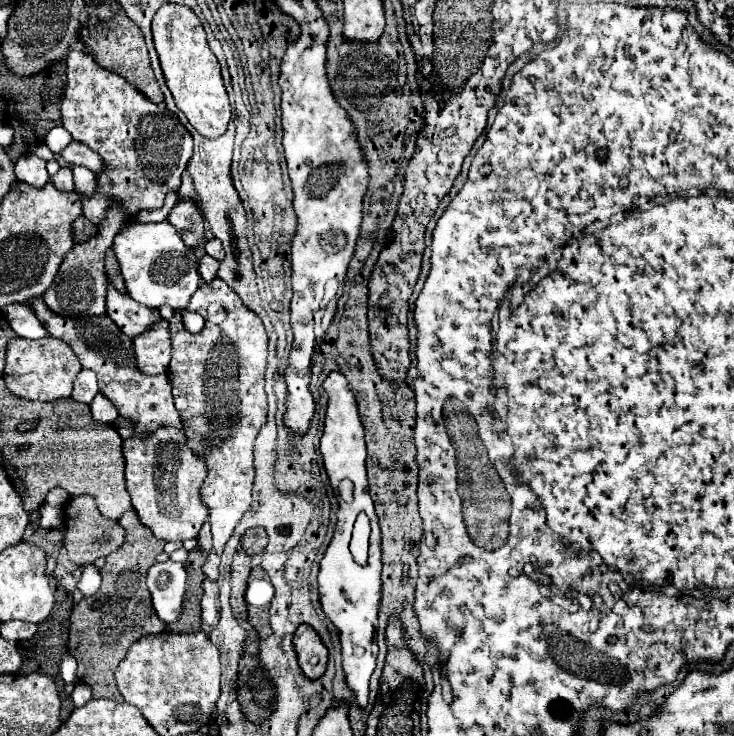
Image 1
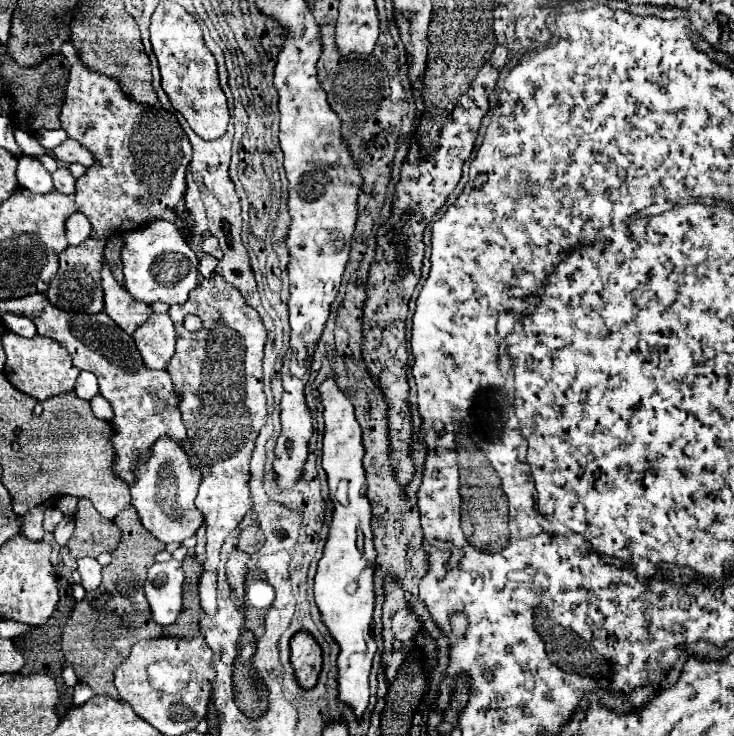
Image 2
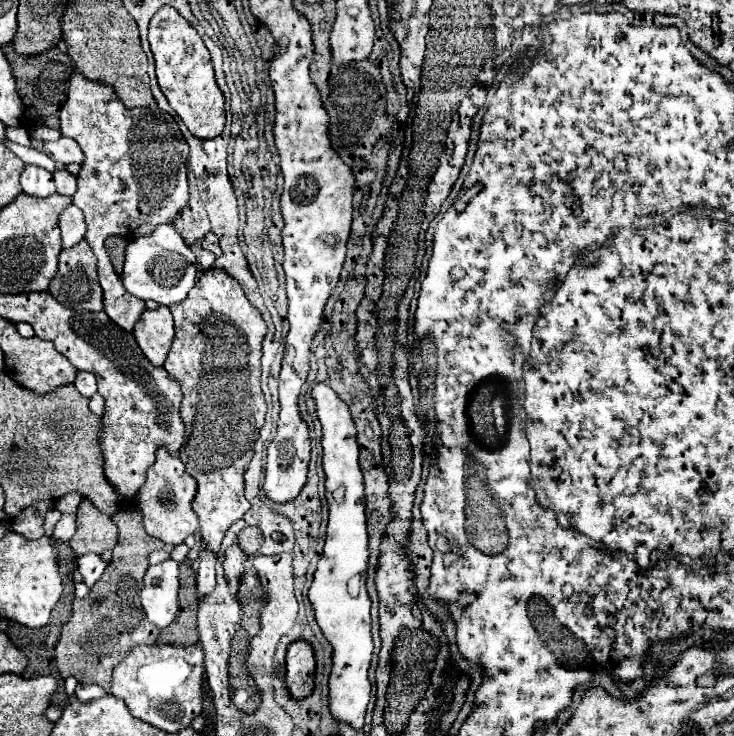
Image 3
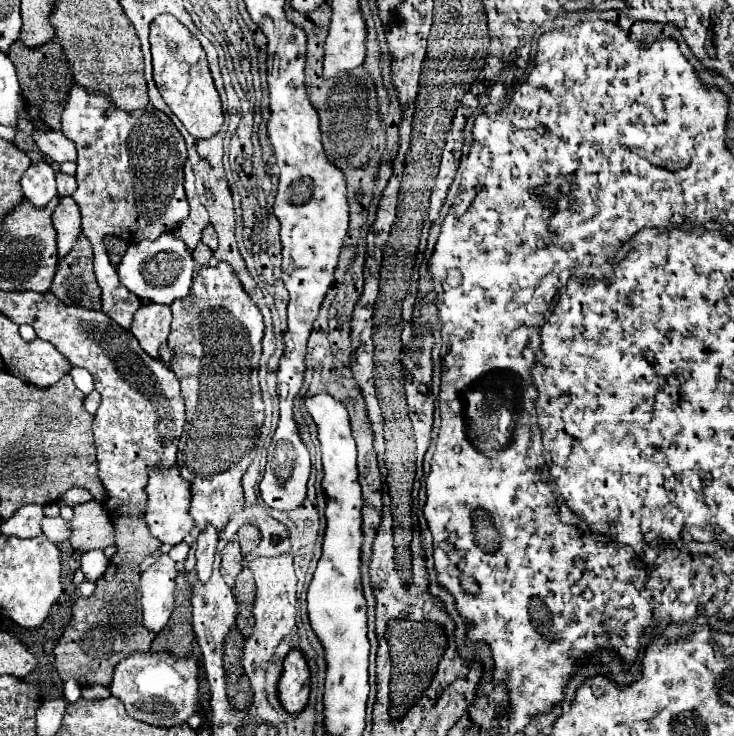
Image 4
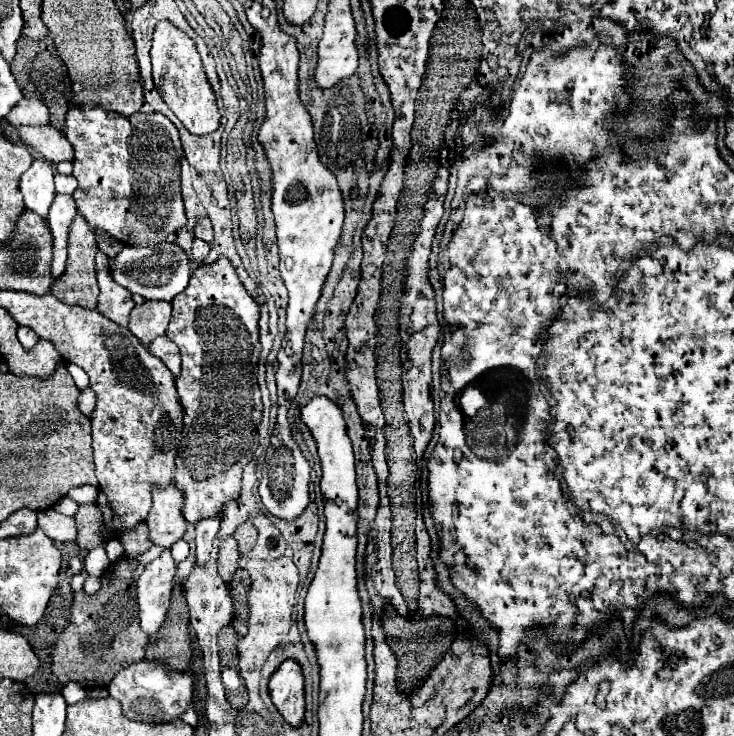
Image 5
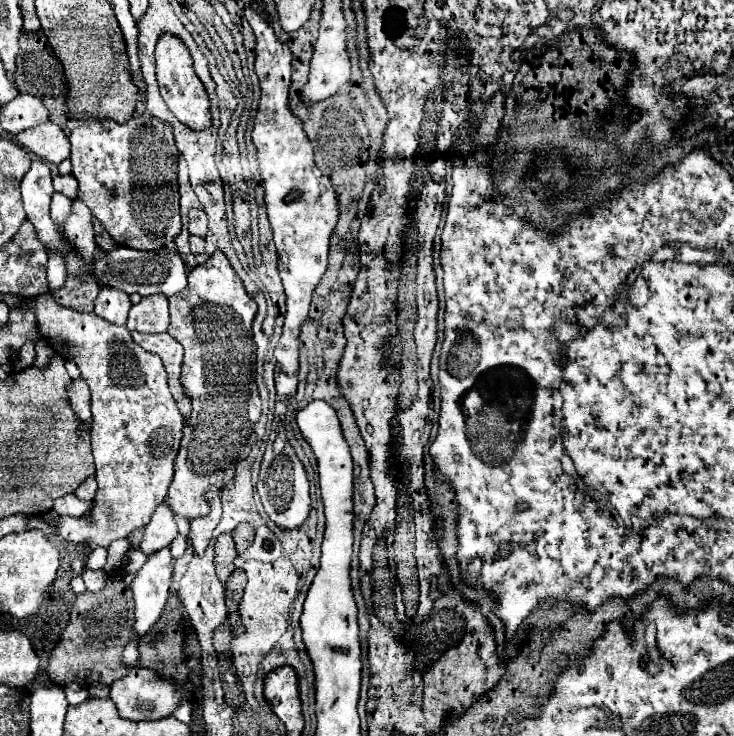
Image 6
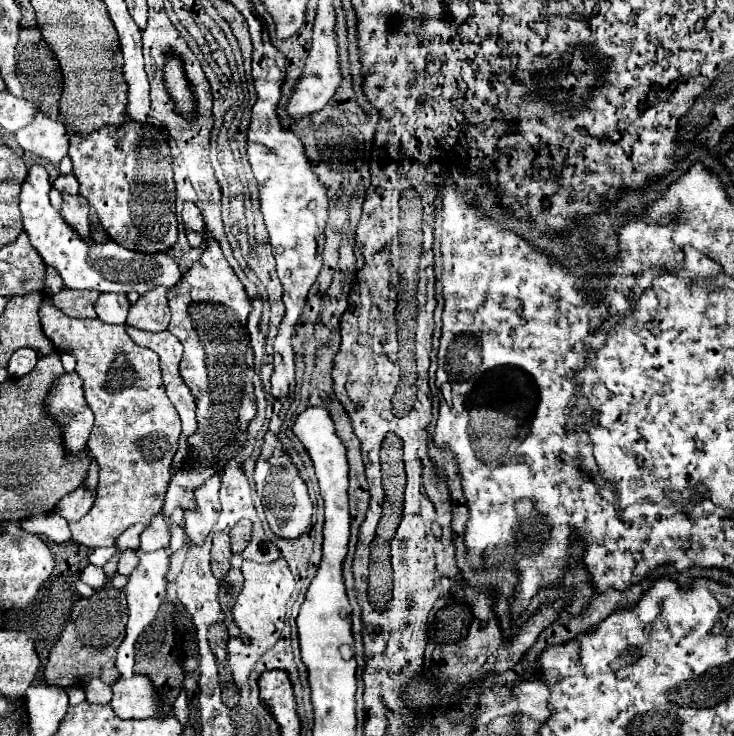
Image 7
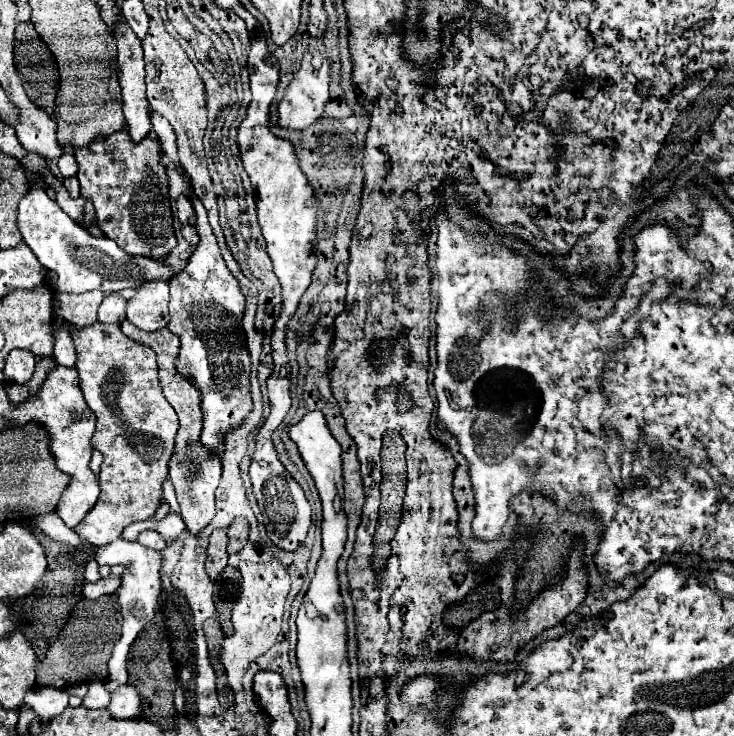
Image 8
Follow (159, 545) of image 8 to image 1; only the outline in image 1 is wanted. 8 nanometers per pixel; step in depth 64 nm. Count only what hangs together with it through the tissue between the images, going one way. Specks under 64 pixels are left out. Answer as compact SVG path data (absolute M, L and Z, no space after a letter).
M162 428L160 432L152 432L148 440L124 440L124 458L126 458L126 486L132 498L132 506L138 512L144 526L152 530L152 534L164 542L184 542L188 538L196 538L204 520L208 518L208 508L200 504L200 486L206 480L206 466L194 452L186 446L184 432L176 432L174 428Z

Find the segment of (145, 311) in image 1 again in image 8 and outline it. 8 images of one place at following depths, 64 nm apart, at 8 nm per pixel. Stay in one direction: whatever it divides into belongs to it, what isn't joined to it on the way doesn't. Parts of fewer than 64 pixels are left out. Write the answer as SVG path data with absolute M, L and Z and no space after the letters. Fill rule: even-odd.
M124 130L106 140L96 140L88 148L74 148L78 160L80 194L96 208L96 220L104 236L112 238L130 256L164 258L176 246L172 228L172 210L164 168L160 164L160 146L150 140L132 144ZM104 300L98 308L98 320L108 324L120 324L124 320L124 300Z

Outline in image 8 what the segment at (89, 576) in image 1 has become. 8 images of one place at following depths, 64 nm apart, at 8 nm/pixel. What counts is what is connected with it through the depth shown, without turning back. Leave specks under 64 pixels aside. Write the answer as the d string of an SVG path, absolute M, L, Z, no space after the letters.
M118 538L112 544L97 549L96 562L99 566L102 566L102 564L108 564L108 566L122 564L126 568L124 574L122 574L122 584L116 592L118 604L120 604L120 616L122 616L122 634L112 648L112 658L108 660L108 678L102 682L108 692L114 692L120 686L124 686L126 680L128 680L128 668L126 666L128 666L128 650L130 650L132 642L136 640L140 630L154 618L154 612L158 608L158 598L160 598L160 592L162 592L162 580L160 580L162 556L160 556L160 552L144 548L138 542Z

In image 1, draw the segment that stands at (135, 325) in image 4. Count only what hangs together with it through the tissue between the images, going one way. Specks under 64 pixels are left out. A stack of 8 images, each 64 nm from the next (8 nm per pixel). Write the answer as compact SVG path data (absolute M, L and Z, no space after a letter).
M158 320L152 328L134 338L134 352L142 372L166 374L172 358L172 338L168 320Z

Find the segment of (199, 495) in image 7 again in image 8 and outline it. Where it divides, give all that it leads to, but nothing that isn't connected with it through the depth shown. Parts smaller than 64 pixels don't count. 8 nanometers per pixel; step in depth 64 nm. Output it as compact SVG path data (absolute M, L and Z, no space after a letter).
M160 330L160 332L152 332L152 334L140 332L138 342L154 348L154 352L158 354L158 378L160 378L162 394L180 418L180 428L178 428L178 434L174 438L174 454L168 462L168 470L170 470L170 480L176 488L182 520L186 522L186 528L192 534L196 534L212 522L212 516L214 516L214 490L220 484L222 462L220 462L218 452L208 450L200 442L200 434L202 434L200 390L176 370L174 362L176 362L176 356L178 356L178 346L168 346L168 330Z

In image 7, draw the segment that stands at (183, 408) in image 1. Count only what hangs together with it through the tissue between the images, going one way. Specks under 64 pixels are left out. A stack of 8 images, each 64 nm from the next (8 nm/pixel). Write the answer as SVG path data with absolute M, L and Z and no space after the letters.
M204 226L202 232L206 246L202 250L202 256L198 262L192 264L192 268L180 278L180 282L168 290L168 302L170 302L170 312L172 320L168 330L182 342L184 346L184 356L180 360L180 376L192 388L192 394L196 396L196 418L198 418L198 434L192 436L192 468L186 466L184 470L176 472L170 480L166 500L162 506L162 514L166 518L172 516L174 508L192 508L192 488L196 484L202 484L212 476L212 472L222 472L226 466L226 460L238 452L240 444L246 440L246 428L250 420L256 416L256 396L254 396L254 386L252 386L252 376L254 376L254 354L252 346L248 340L246 332L246 318L248 312L252 310L250 298L246 296L246 290L234 270L228 266L220 244L214 240L212 232Z

